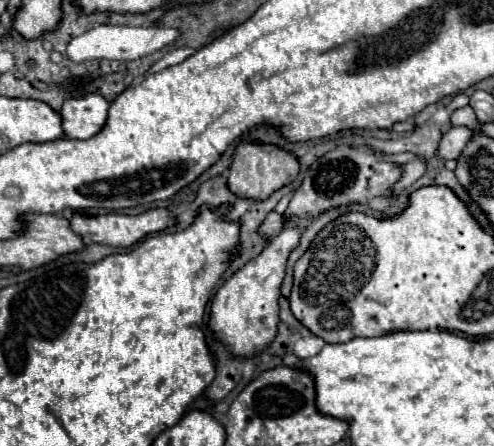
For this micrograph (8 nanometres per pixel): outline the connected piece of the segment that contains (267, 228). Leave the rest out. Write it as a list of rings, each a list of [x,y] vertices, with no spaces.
[[[271,212],[271,214],[267,214],[267,218],[261,222],[259,234],[261,234],[263,238],[273,236],[273,234],[277,234],[277,232],[281,230],[281,226],[283,226],[283,216],[277,214],[277,212]]]

